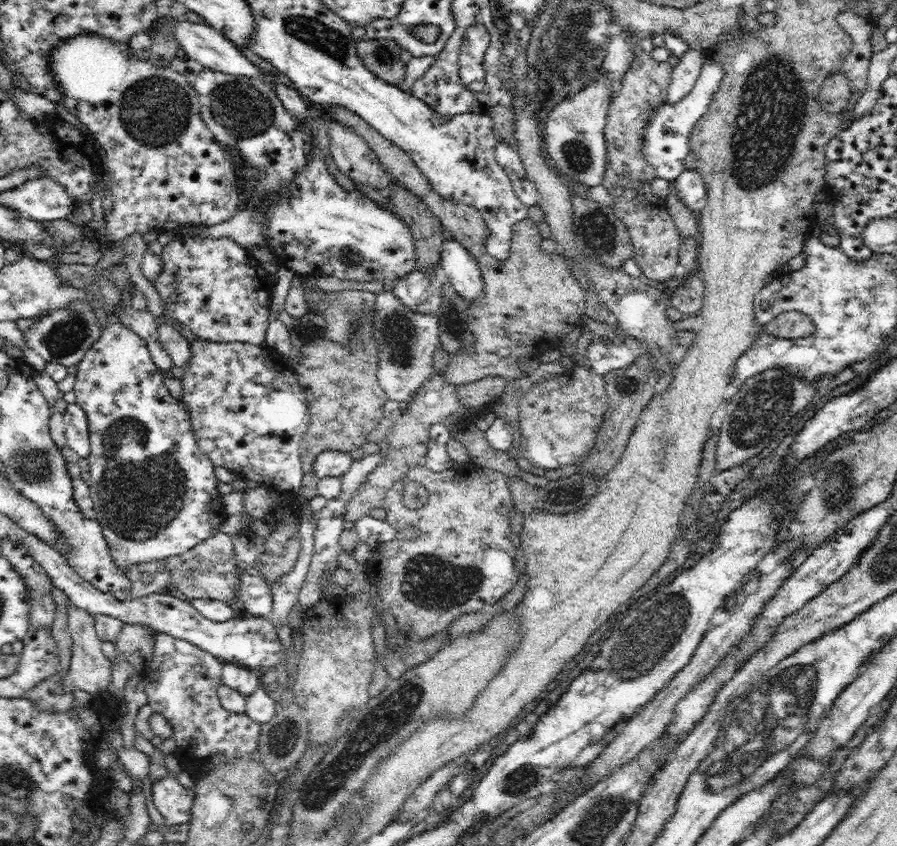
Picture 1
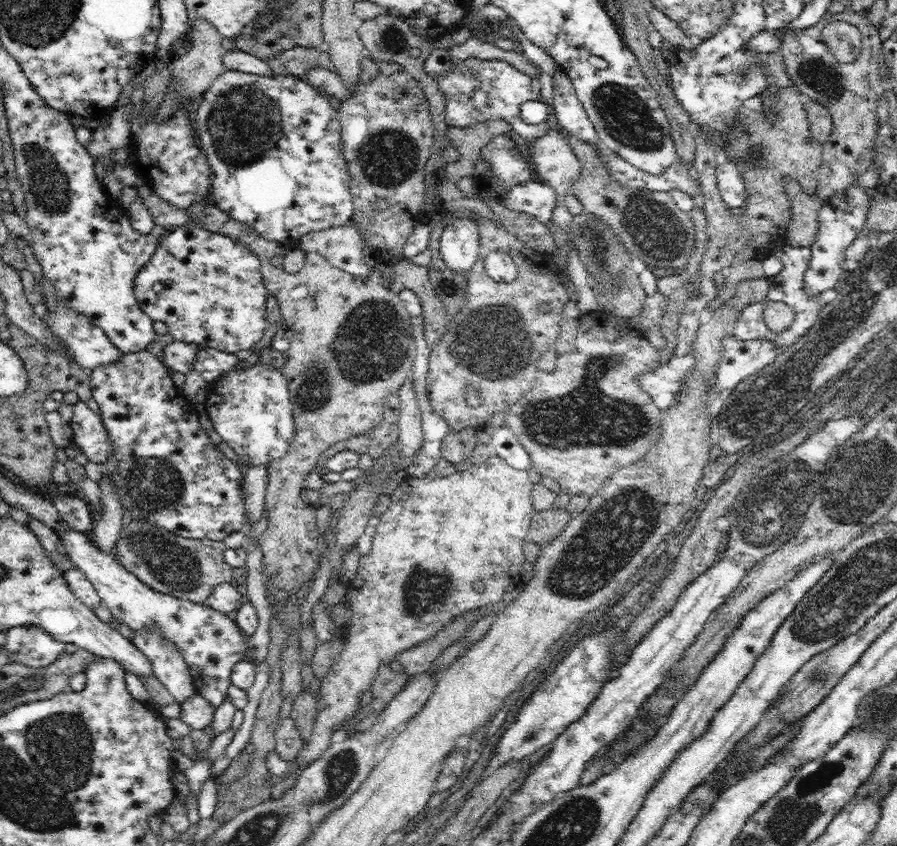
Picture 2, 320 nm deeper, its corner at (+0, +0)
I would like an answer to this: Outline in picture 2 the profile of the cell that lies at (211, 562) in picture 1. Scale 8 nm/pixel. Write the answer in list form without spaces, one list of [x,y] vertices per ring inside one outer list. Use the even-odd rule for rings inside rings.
[[[127,520],[122,531],[114,548],[115,558],[128,572],[132,572],[155,591],[202,603],[206,602],[217,584],[238,584],[232,577],[233,568],[224,560],[223,541],[187,539],[160,529],[148,521],[138,520]]]

